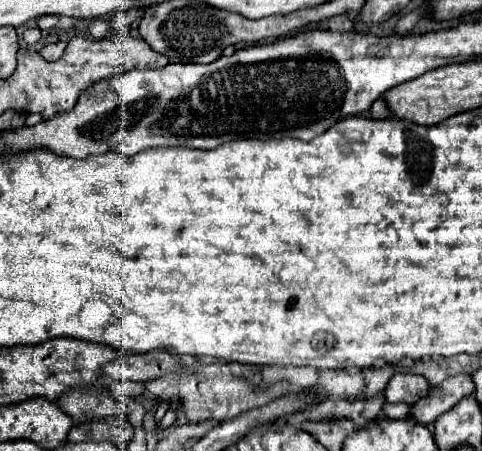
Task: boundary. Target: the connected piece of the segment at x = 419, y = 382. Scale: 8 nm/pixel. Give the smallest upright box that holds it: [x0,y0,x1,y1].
[383,374,429,404]

